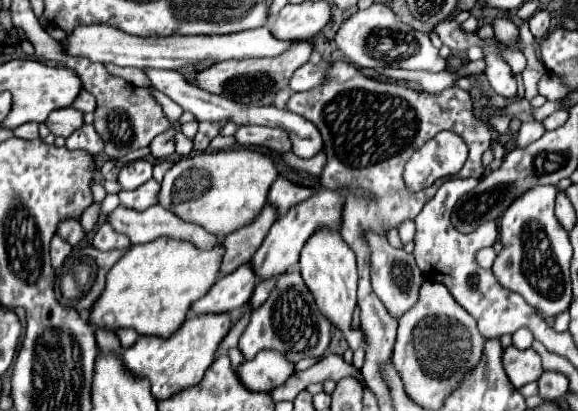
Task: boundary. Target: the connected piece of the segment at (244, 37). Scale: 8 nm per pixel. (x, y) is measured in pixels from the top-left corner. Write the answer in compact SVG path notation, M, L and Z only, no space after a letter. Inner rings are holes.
M81 25L75 33L67 35L65 45L73 55L89 57L97 63L115 63L121 67L137 69L171 69L179 71L197 61L221 63L227 59L247 59L247 57L277 57L285 53L295 41L279 41L271 35L267 27L239 31L231 35L169 35L169 37L131 37L129 33L119 33L111 25Z

